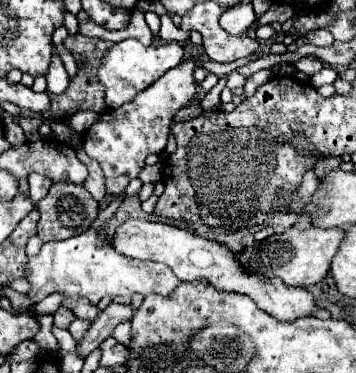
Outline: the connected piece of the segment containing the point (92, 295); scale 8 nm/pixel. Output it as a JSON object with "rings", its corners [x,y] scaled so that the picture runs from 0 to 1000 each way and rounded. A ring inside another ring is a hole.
{"rings":[[[261,614],[216,635],[194,635],[183,646],[121,651],[110,684],[81,689],[76,700],[70,748],[87,764],[70,796],[87,802],[93,812],[110,812],[138,786],[171,786],[177,796],[194,802],[244,796],[250,812],[261,818],[272,818],[289,796],[323,802],[368,786],[475,791],[508,759],[469,710],[351,689],[306,657],[306,641],[278,646],[278,625]]]}

